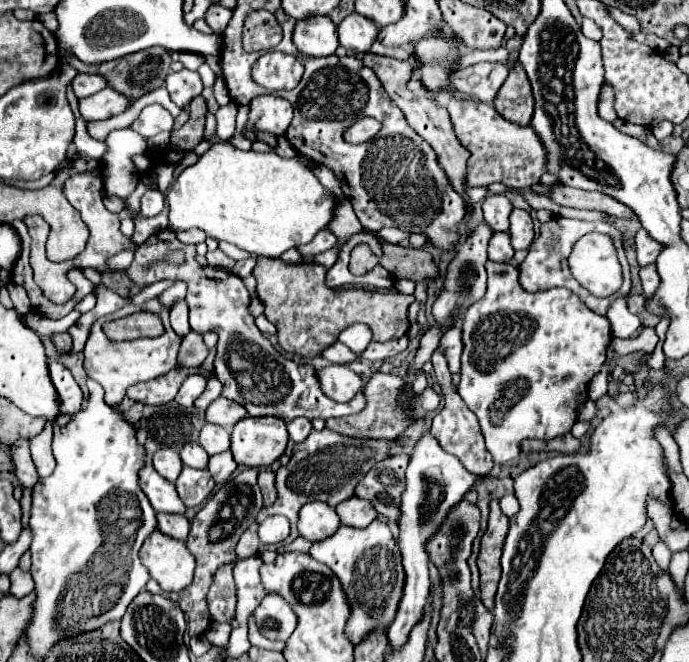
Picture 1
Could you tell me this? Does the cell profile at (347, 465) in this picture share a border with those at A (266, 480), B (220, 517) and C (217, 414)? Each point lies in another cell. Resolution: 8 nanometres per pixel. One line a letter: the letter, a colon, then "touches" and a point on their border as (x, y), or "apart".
A: touches (275, 490)
B: touches (244, 532)
C: apart

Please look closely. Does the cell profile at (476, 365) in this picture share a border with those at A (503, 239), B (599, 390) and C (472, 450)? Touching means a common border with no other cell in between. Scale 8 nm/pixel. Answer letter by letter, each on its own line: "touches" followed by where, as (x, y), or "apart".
A: touches (499, 262)
B: touches (590, 380)
C: touches (478, 423)

